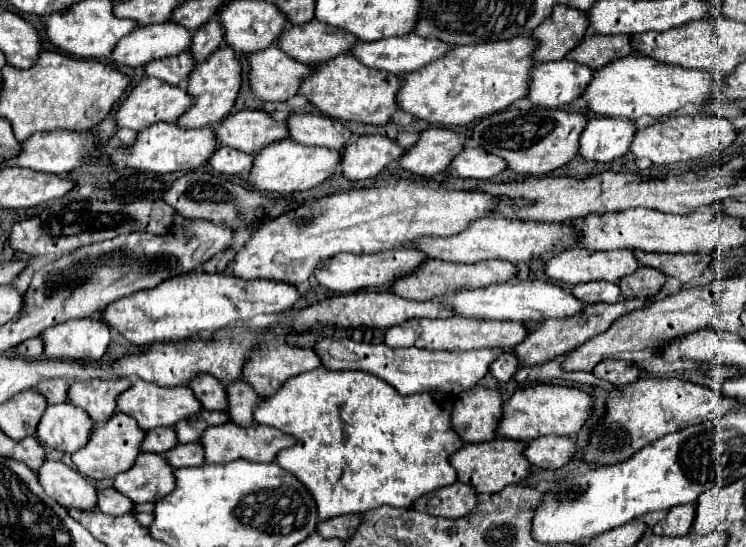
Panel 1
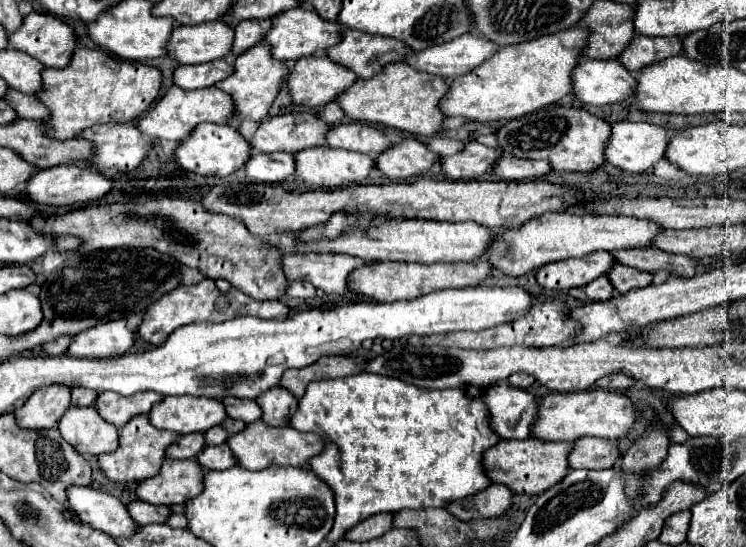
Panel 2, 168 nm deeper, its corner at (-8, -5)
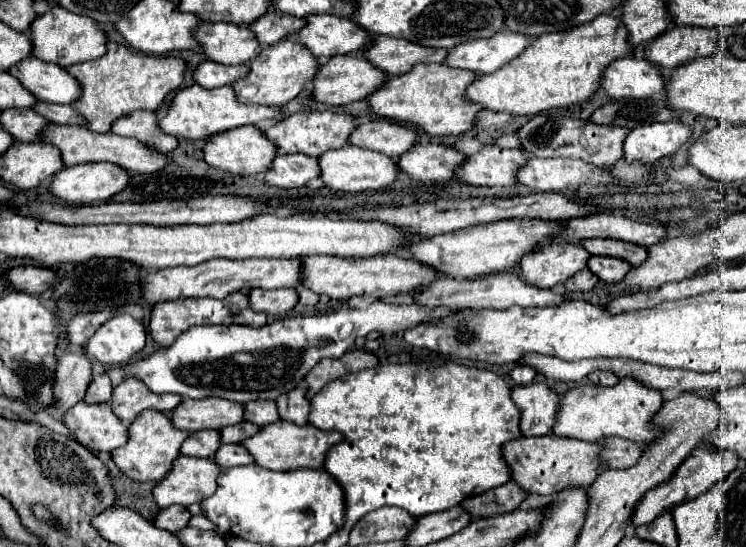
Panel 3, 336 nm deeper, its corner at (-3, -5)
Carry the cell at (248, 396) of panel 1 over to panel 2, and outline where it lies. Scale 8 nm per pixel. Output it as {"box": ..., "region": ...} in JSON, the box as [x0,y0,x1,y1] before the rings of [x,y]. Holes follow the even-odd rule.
{"box":[256,387,298,425],"region":[[[274,387],[256,399],[264,411],[262,421],[268,425],[290,425],[292,415],[298,409],[298,399],[284,387]]]}

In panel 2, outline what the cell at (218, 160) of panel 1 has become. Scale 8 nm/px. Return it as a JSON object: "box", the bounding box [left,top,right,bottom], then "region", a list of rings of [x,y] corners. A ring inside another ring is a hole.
{"box":[244,151,296,183],"region":[[[254,151],[252,159],[244,165],[244,173],[246,173],[246,177],[260,181],[260,183],[284,183],[286,179],[294,179],[294,175],[296,175],[294,155],[292,153],[260,153],[260,151]]]}

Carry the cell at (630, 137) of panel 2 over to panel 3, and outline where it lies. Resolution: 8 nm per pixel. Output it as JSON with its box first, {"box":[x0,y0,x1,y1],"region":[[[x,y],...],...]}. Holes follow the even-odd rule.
{"box":[623,121,691,163],"region":[[[677,121],[635,127],[623,141],[625,163],[657,163],[673,155],[691,135],[691,129]]]}

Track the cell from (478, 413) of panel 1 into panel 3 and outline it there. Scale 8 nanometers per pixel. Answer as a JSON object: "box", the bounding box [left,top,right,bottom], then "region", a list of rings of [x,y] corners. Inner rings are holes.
{"box":[511,383,559,437],"region":[[[545,383],[511,387],[511,399],[519,407],[519,429],[523,437],[547,435],[553,427],[553,419],[559,405],[559,395]]]}

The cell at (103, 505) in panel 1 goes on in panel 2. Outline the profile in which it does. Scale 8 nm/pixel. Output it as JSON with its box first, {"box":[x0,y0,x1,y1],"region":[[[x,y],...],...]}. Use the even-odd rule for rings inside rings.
{"box":[128,501,172,525],"region":[[[136,501],[132,505],[128,505],[128,511],[132,515],[132,519],[138,523],[138,525],[152,525],[152,523],[166,523],[168,517],[172,515],[170,507],[164,507],[164,505],[150,505],[150,503],[144,503],[144,501]]]}

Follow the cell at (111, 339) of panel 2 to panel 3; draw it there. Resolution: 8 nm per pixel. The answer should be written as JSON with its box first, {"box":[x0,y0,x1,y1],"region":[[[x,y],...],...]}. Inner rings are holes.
{"box":[83,313,145,365],"region":[[[127,313],[115,315],[83,345],[87,357],[103,365],[125,365],[145,345],[143,325]]]}

